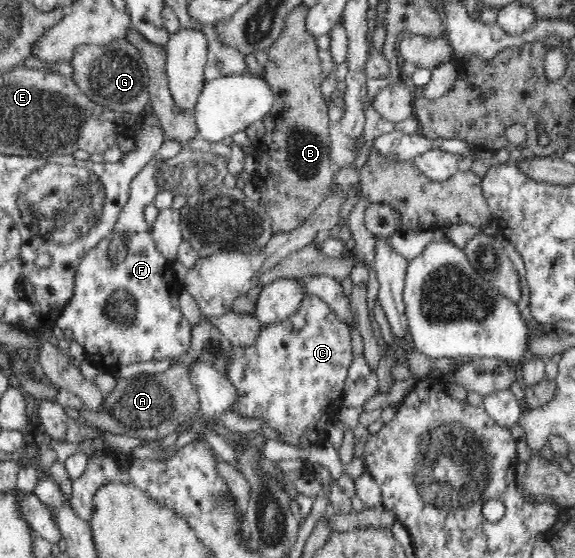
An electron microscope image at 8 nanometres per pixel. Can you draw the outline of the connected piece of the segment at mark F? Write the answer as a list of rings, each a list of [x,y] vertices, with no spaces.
[[[165,139],[154,158],[133,178],[128,203],[120,212],[117,226],[107,245],[107,257],[103,257],[105,245],[97,245],[93,257],[91,251],[84,255],[75,275],[73,295],[55,321],[55,325],[62,330],[71,329],[74,341],[83,347],[86,359],[97,372],[116,375],[123,365],[139,361],[168,361],[191,349],[191,324],[180,310],[179,293],[167,285],[165,267],[169,261],[156,249],[144,216],[144,208],[154,203],[159,191],[155,181],[155,166],[151,166],[151,163],[155,163],[155,159],[161,155],[175,155],[176,148],[182,145],[181,142]]]

